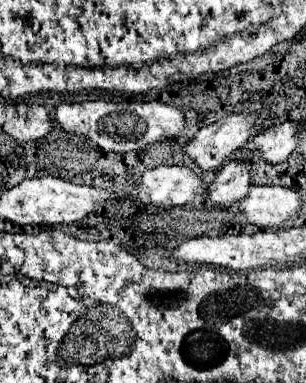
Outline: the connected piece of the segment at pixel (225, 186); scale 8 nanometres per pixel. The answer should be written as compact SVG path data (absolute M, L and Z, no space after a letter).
M227 162L223 164L213 182L207 186L207 196L203 206L227 206L227 202L237 202L247 196L251 188L251 174L245 166L245 162Z

